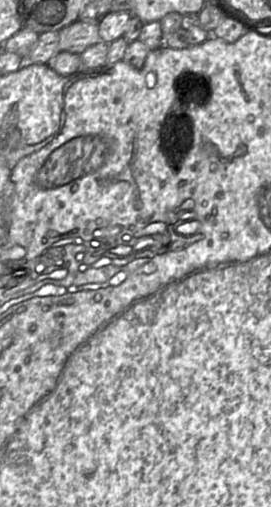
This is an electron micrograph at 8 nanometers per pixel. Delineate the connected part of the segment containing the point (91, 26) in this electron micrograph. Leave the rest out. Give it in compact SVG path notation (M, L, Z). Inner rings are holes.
M77 20L58 32L61 51L75 54L81 54L101 40L98 22Z

